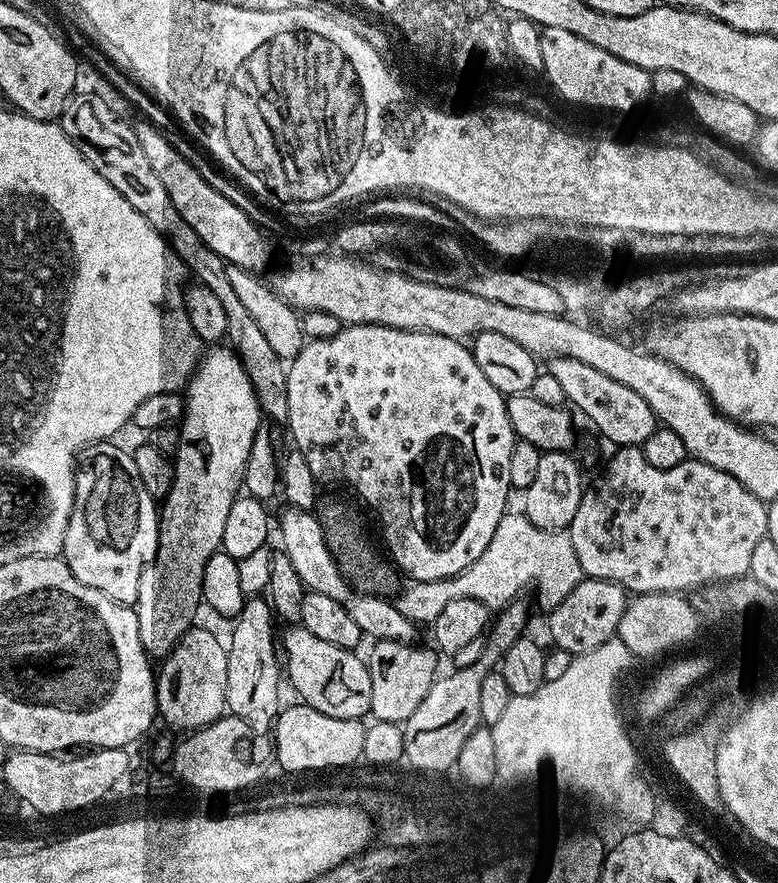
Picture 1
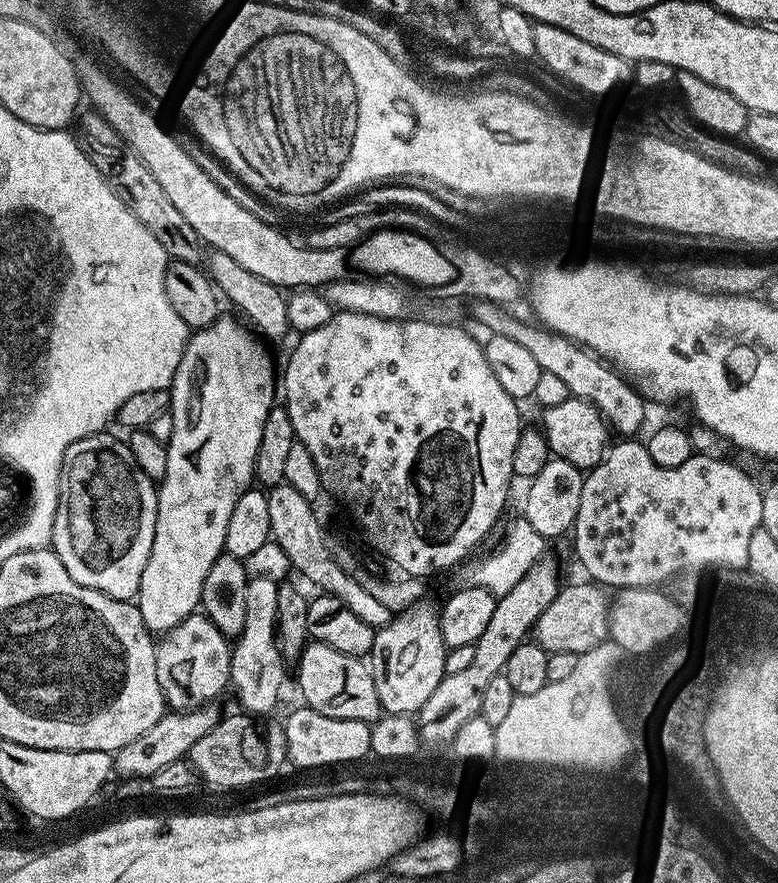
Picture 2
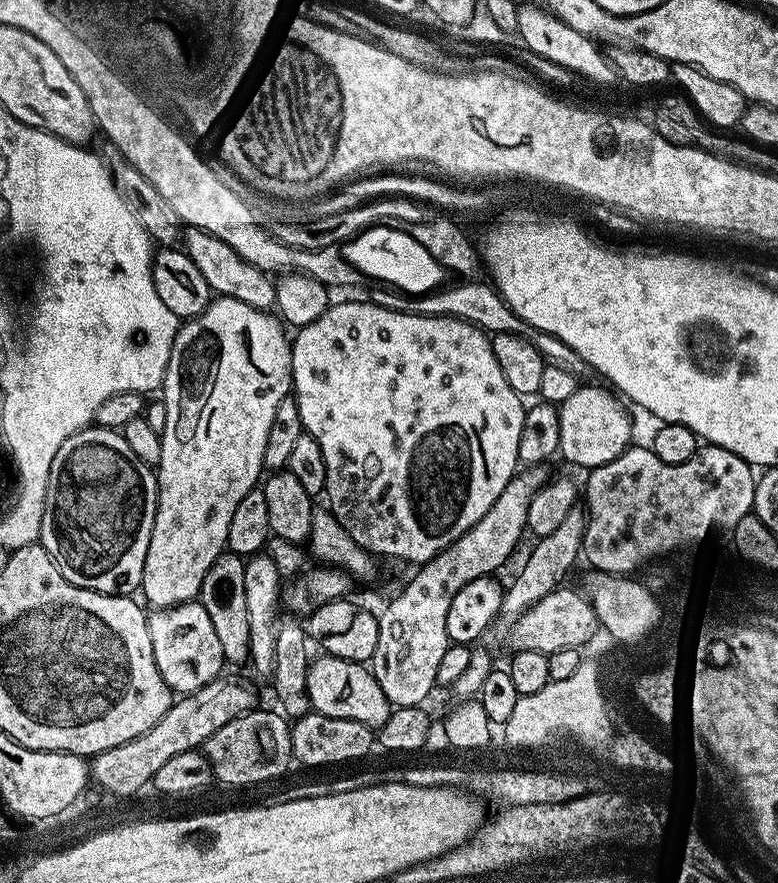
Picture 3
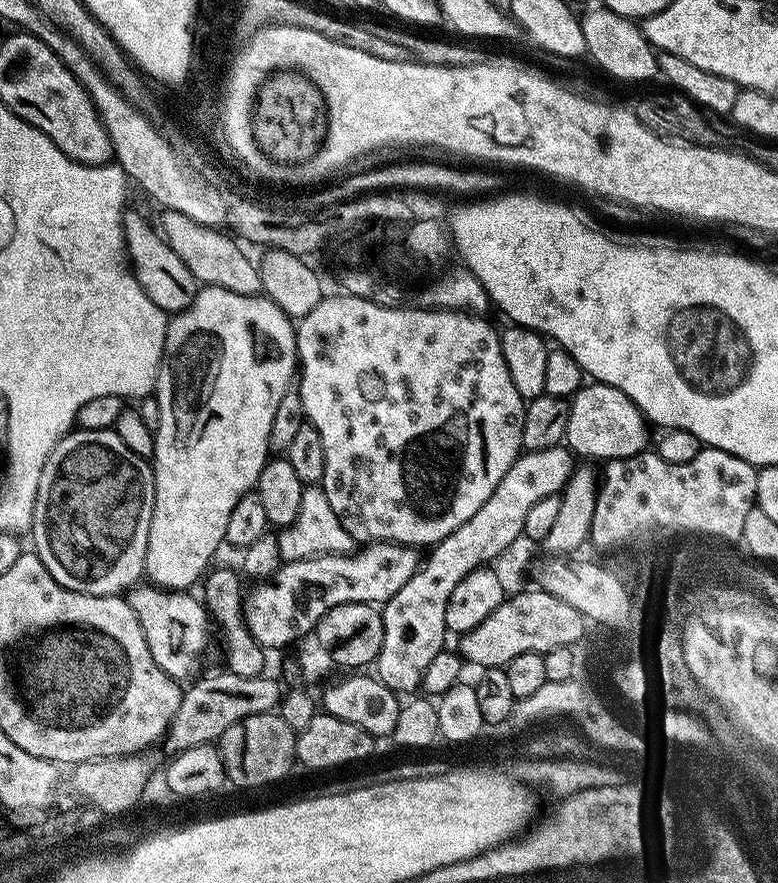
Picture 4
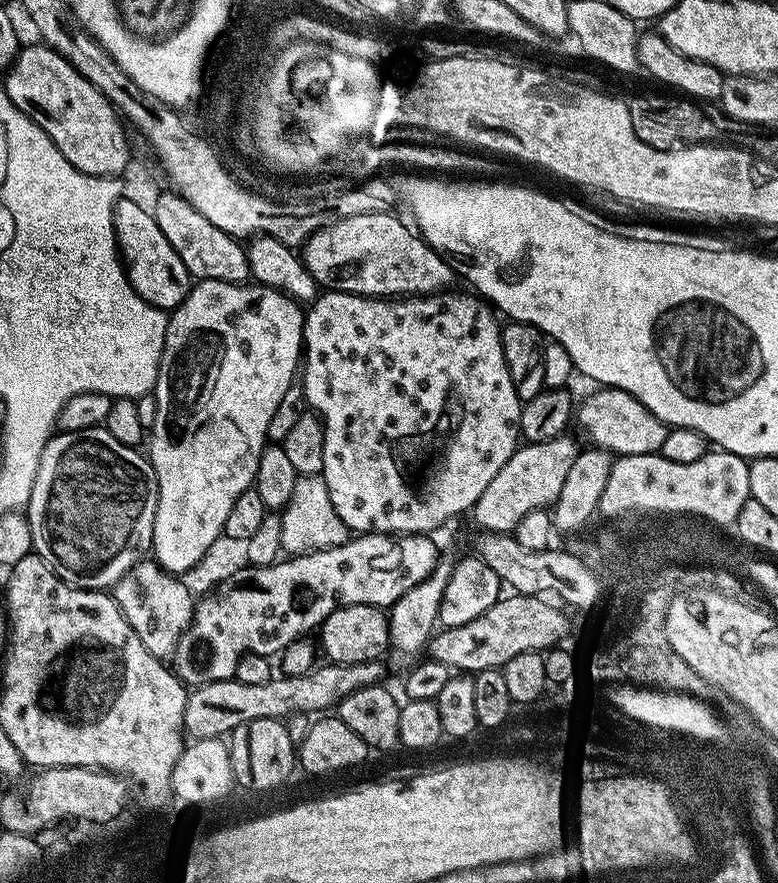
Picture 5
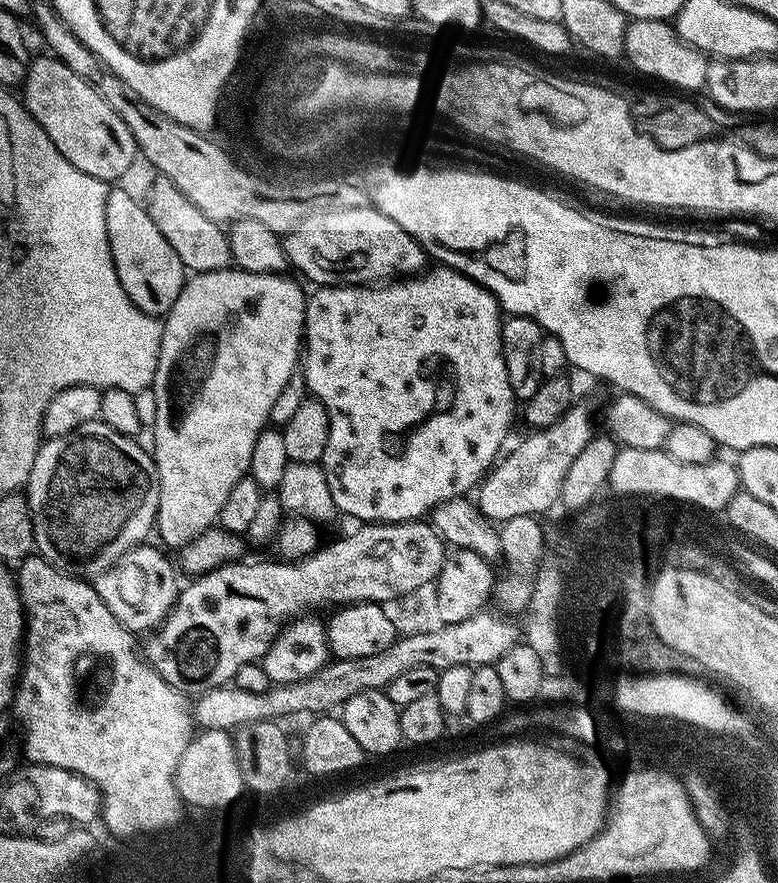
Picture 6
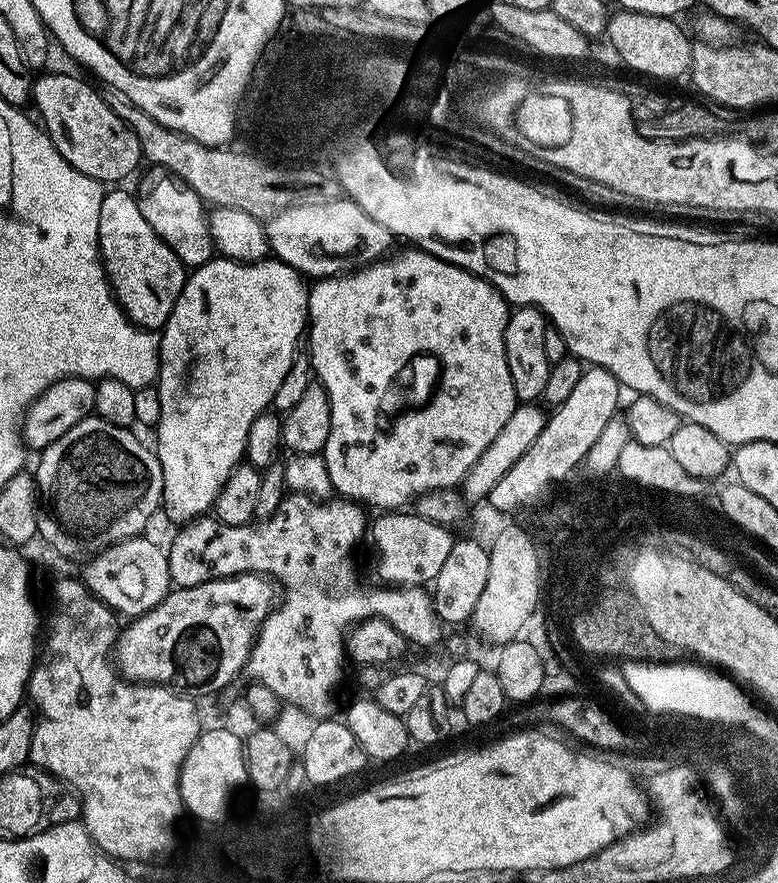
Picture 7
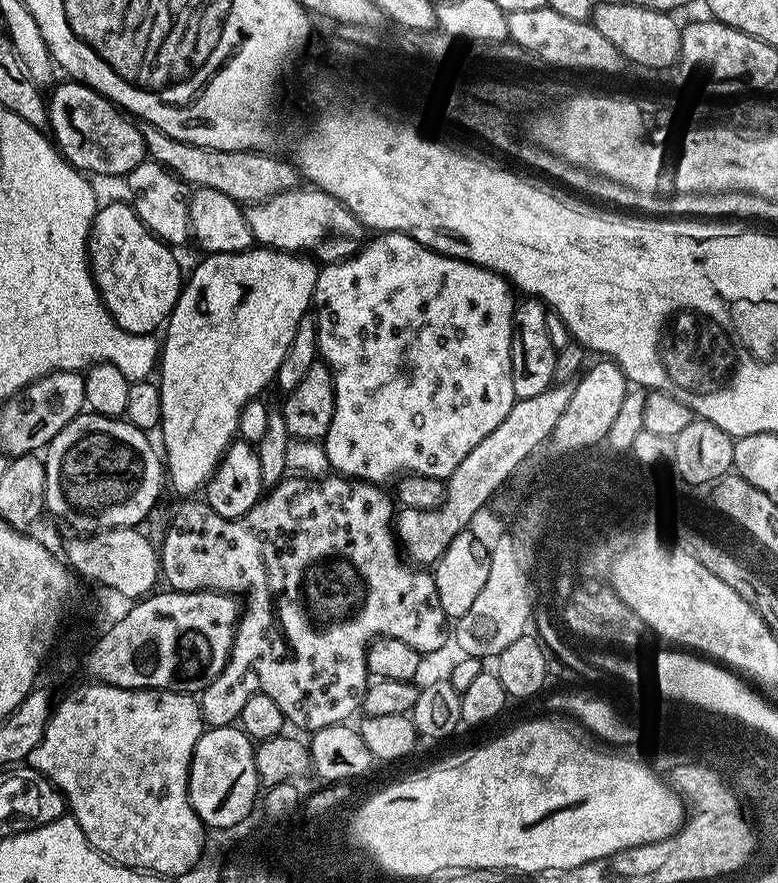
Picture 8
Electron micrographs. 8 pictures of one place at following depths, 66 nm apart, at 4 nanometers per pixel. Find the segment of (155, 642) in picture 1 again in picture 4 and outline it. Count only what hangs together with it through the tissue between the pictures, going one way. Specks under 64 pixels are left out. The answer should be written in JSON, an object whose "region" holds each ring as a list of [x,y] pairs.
{"region":[[[204,286],[197,291],[190,307],[175,313],[169,319],[164,360],[160,363],[160,373],[154,389],[158,410],[162,410],[162,414],[158,417],[158,430],[154,434],[156,445],[150,460],[156,493],[154,494],[154,514],[150,522],[150,538],[146,542],[146,558],[144,559],[144,576],[157,588],[188,590],[191,589],[191,584],[199,585],[202,577],[209,571],[213,563],[211,562],[212,555],[224,544],[226,526],[230,523],[230,514],[235,504],[238,503],[238,498],[242,498],[246,493],[255,489],[258,474],[262,474],[265,464],[270,459],[268,443],[274,413],[278,411],[278,402],[282,402],[282,394],[286,394],[286,390],[293,387],[297,372],[296,324],[269,296],[263,294],[247,296],[234,294],[234,290],[222,290],[218,286]]]}

